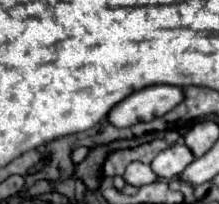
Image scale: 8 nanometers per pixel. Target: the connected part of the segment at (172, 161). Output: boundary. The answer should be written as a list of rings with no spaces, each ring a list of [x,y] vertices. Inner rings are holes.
[[[171,145],[169,149],[161,151],[153,161],[151,161],[151,169],[157,173],[157,177],[161,179],[173,179],[177,177],[191,161],[193,161],[193,153],[185,147],[185,145]]]

